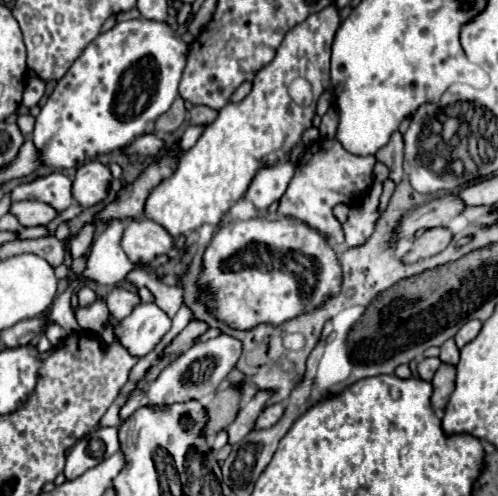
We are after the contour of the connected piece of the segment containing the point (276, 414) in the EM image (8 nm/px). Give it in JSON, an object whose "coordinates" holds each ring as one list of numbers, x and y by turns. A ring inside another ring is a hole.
{"coordinates":[[272,404,272,406,262,410,262,414,258,416,256,426,258,428,272,428,282,418,282,414,284,414,284,406,282,404]]}

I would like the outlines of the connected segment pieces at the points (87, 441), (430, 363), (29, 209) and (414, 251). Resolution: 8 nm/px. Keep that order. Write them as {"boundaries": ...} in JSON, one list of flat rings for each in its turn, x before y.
{"boundaries":[[[98,428,80,438,66,456,64,476,66,480,76,480,86,470,94,468,102,460,110,458,114,452,120,450,118,444,118,430,116,428]],[[424,358,424,360,418,364,418,376,420,376,422,380,430,382,432,376,434,376,434,372,438,370,440,364,442,364,440,358]],[[40,200,12,202,10,212,18,216,24,226,46,226,48,222,52,222,58,216,58,212,50,204,40,202]],[[428,228,424,230,424,234,420,238,416,238,412,242,412,248,408,250,408,254,402,258,406,264,418,262,422,258,434,256,438,252,442,252,452,240,452,230,450,228]]]}

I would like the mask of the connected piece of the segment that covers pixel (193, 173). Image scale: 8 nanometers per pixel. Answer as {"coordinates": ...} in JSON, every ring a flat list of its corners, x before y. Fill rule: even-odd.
{"coordinates":[[330,4,288,30,276,58,256,74,252,92,244,100,228,102,220,108,216,120,204,128,198,142,180,158,176,172,152,190,144,208,146,218,162,224,172,236,186,234,202,224,218,224,222,216,244,198,252,178,262,166,286,160,304,130,312,126,318,98,330,88,328,64,338,26,338,8],[296,78,306,78,312,84,314,100,310,106,292,102,288,86]]}

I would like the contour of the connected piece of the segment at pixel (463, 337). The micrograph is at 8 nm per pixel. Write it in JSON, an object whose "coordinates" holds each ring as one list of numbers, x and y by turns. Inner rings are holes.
{"coordinates":[[470,320,468,324,464,324,464,326,458,330,458,334,456,334,456,346,458,346,458,348,464,348,468,342,472,342,472,340,478,336,480,328,482,328,482,322,480,322,480,320]]}

